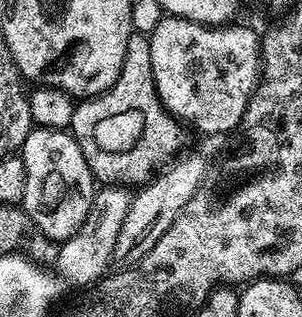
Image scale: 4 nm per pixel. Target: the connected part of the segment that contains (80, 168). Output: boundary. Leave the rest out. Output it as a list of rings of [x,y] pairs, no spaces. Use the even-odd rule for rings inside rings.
[[[34,127],[22,143],[19,156],[27,167],[27,195],[23,208],[31,219],[35,219],[43,235],[58,243],[66,241],[83,227],[95,192],[95,178],[87,159],[83,159],[79,143],[72,132],[64,129]]]

